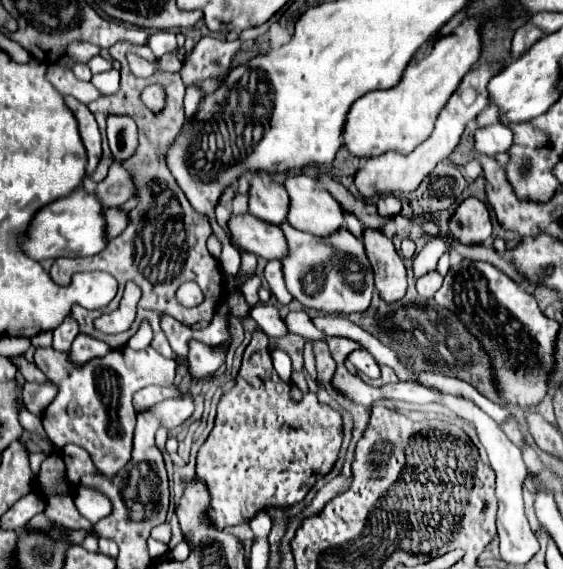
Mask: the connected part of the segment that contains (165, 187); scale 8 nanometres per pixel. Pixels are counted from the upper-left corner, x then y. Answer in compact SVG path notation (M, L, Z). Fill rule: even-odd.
M120 42L120 44L114 44L110 50L110 56L114 56L120 64L122 64L122 80L120 80L120 92L118 94L112 94L112 96L106 96L106 98L98 98L94 100L92 104L88 104L90 112L94 114L98 126L100 126L100 132L102 132L102 146L104 146L104 154L102 154L102 160L96 168L96 172L92 174L94 180L104 180L106 178L106 172L112 164L112 152L108 148L108 140L106 140L106 118L110 114L128 114L130 118L134 118L134 122L138 124L138 136L140 136L140 144L134 152L134 156L130 156L128 160L122 162L122 166L128 170L130 178L132 178L132 184L134 184L134 198L136 198L136 208L128 212L128 226L126 230L116 236L114 240L108 242L108 246L98 252L96 256L88 256L88 258L56 258L52 268L50 268L50 276L56 284L70 284L72 282L72 276L78 274L78 272L88 272L88 270L106 270L108 274L112 274L116 280L118 280L118 294L116 298L104 308L104 310L86 310L82 306L72 306L72 316L78 320L80 324L80 332L84 334L90 334L98 340L104 340L110 344L110 348L120 348L126 344L126 340L130 340L130 336L136 332L140 320L148 318L150 324L152 324L152 330L154 330L154 340L152 340L152 348L158 350L162 356L166 358L174 358L174 354L170 352L168 348L168 340L166 336L162 336L162 332L156 332L160 330L160 318L162 316L172 316L176 320L180 320L182 324L186 326L194 326L196 322L202 322L202 320L212 320L214 316L214 310L216 310L216 302L222 298L224 290L226 290L226 278L222 274L222 268L220 268L220 262L208 254L206 250L206 240L212 232L210 224L208 224L208 218L206 216L200 216L192 206L190 202L186 200L184 192L180 190L180 186L176 184L174 176L170 174L168 166L166 166L166 160L164 160L164 154L166 154L166 148L168 144L176 138L176 134L180 132L182 124L184 124L184 92L186 92L186 86L180 78L178 72L164 72L164 70L158 70L154 76L150 78L136 78L130 70L128 70L128 62L126 62L126 52L136 52L138 56L150 60L150 62L156 62L156 56L150 52L150 48L146 46L132 46L128 42ZM150 84L160 84L166 92L166 108L158 114L154 114L150 108L144 106L144 102L140 100L140 94L142 94L142 88L150 86ZM126 282L136 282L142 290L142 298L138 302L138 314L136 314L136 320L134 324L130 326L130 330L122 332L122 334L114 334L114 336L104 336L100 334L96 328L94 328L94 320L98 316L102 316L104 312L112 312L118 308L118 302L122 298L122 292L124 292L124 284ZM182 282L196 282L202 292L204 292L204 300L202 304L194 306L194 308L186 308L182 306L178 300L176 300L176 290Z

